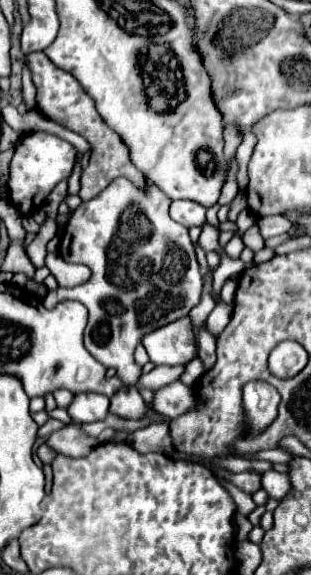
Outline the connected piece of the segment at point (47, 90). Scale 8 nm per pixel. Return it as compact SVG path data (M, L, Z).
M33 52L31 56L27 56L27 62L31 66L33 84L37 88L37 108L49 120L55 120L55 122L67 126L69 130L85 136L93 148L89 164L81 176L81 192L79 192L81 200L95 198L99 192L103 192L119 176L131 178L139 188L147 188L143 174L139 174L139 170L133 166L133 162L129 158L127 144L123 140L119 140L119 134L103 122L103 118L95 110L95 102L87 96L87 92L81 88L81 84L69 72L57 68L43 52Z

